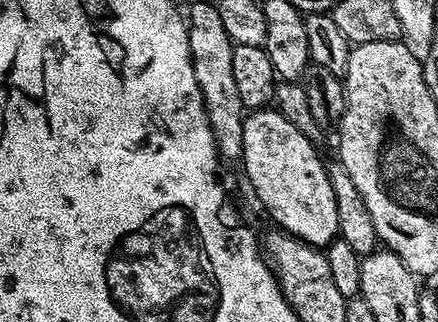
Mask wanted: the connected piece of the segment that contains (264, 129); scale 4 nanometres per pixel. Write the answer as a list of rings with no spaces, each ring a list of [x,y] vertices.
[[[253,109],[245,115],[241,159],[258,201],[280,230],[310,248],[325,249],[338,238],[339,214],[326,160],[321,160],[313,147],[314,140],[299,133],[279,110]]]

